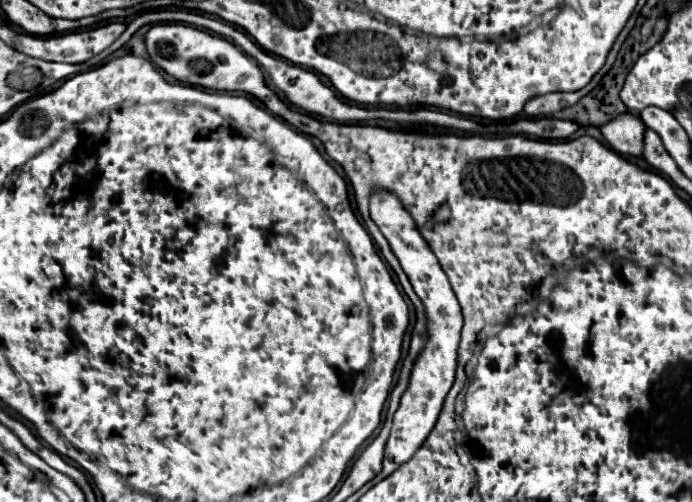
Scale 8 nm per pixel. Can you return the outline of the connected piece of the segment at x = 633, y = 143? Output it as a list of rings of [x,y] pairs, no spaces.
[[[622,112],[614,120],[606,122],[600,131],[604,140],[620,156],[634,156],[634,158],[642,156],[646,126],[642,124],[642,120],[636,114]]]

